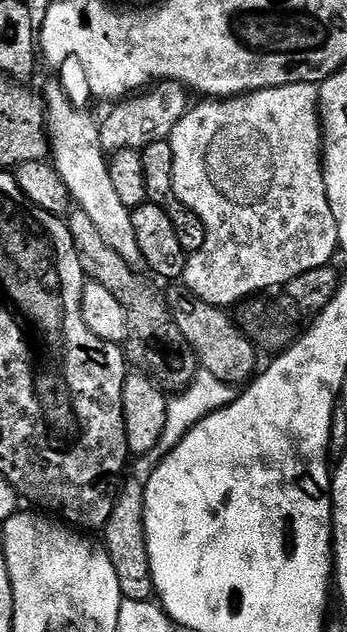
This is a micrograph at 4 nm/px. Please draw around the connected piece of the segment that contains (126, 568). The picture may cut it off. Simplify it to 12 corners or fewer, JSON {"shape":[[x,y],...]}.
{"shape":[[126,482],[103,532],[122,596],[152,600],[145,488]]}

